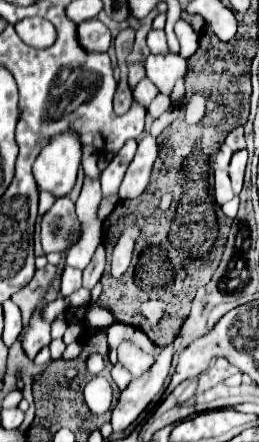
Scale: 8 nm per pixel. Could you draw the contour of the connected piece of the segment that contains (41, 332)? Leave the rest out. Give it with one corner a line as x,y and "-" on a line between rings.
42,304
36,308
36,312
34,312
34,316
32,316
32,326
30,326
30,330
28,330
28,334
26,334
24,342
22,342
22,348
24,348
24,352
26,352
26,356
28,356
30,360
34,360
34,356
36,356
44,346
48,346
50,340
52,340
52,338
50,338
50,324
46,324
46,322
42,322
42,320
38,318
40,308
42,308

